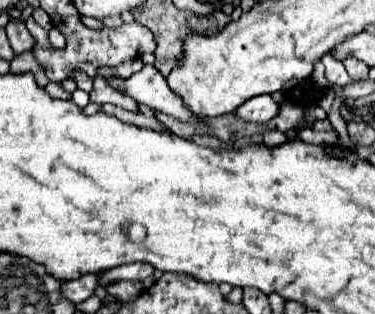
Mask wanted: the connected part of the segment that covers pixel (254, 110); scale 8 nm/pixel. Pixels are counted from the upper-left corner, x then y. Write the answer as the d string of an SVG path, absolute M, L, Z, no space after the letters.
M262 94L262 96L254 96L250 98L246 104L242 104L236 114L246 120L246 122L260 122L260 124L266 124L270 122L274 116L278 116L278 108L280 104L268 96L268 94Z

